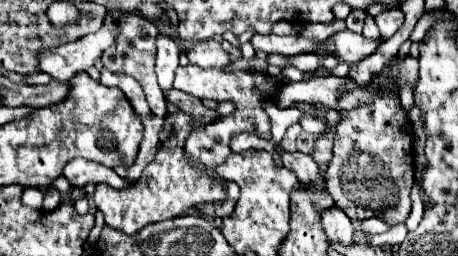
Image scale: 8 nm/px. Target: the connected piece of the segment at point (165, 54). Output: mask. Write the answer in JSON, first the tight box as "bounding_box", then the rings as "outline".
{"bounding_box":[155,27,179,93],"outline":[[[159,27],[159,35],[157,35],[157,65],[155,65],[155,73],[159,79],[159,87],[163,89],[163,93],[169,93],[173,89],[173,73],[179,67],[179,49],[175,45],[175,41],[167,35],[167,31],[163,27]]]}

